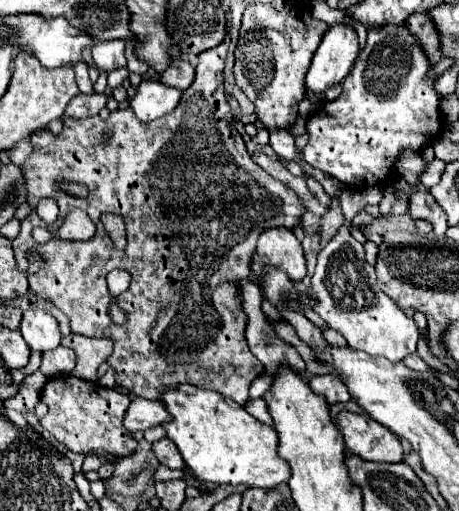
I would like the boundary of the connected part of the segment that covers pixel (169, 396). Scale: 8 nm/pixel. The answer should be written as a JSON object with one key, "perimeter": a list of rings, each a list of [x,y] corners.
{"perimeter":[[[189,383],[165,389],[159,401],[173,417],[171,421],[163,423],[163,429],[177,445],[185,465],[193,469],[197,479],[215,485],[245,483],[261,489],[275,489],[277,485],[289,481],[291,469],[287,469],[287,461],[279,459],[277,455],[277,431],[259,423],[235,401]]]}

